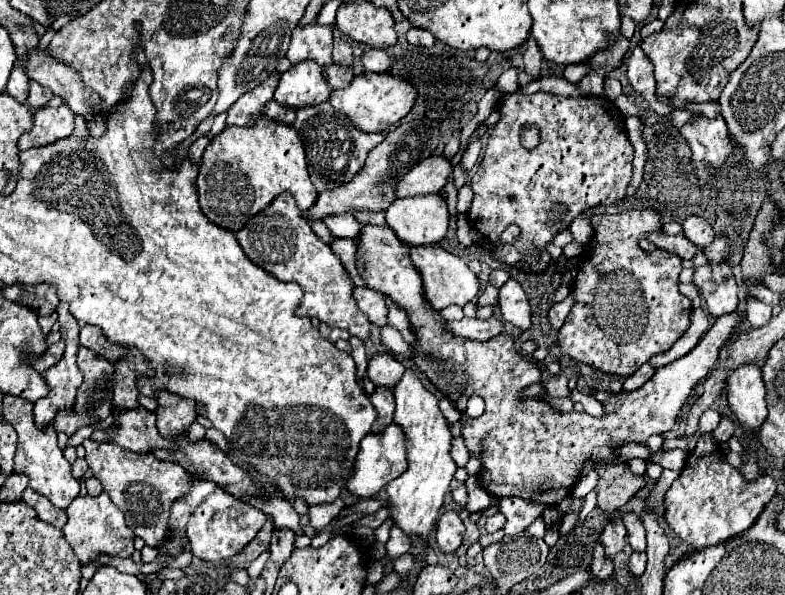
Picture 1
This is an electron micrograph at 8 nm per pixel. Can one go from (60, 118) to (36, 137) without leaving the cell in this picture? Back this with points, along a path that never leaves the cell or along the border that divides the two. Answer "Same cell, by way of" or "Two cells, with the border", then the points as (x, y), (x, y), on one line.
Same cell, by way of (51, 132)

